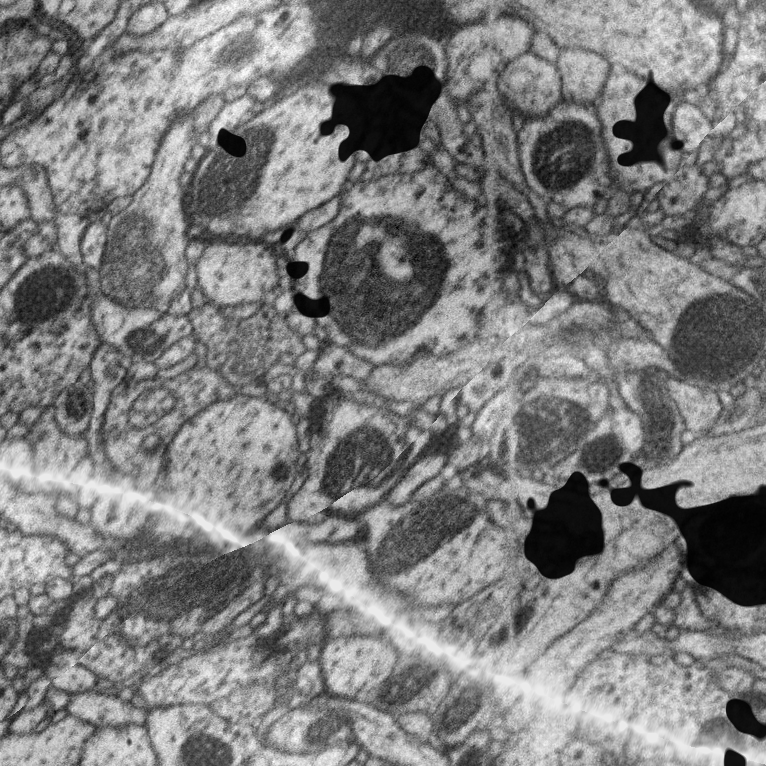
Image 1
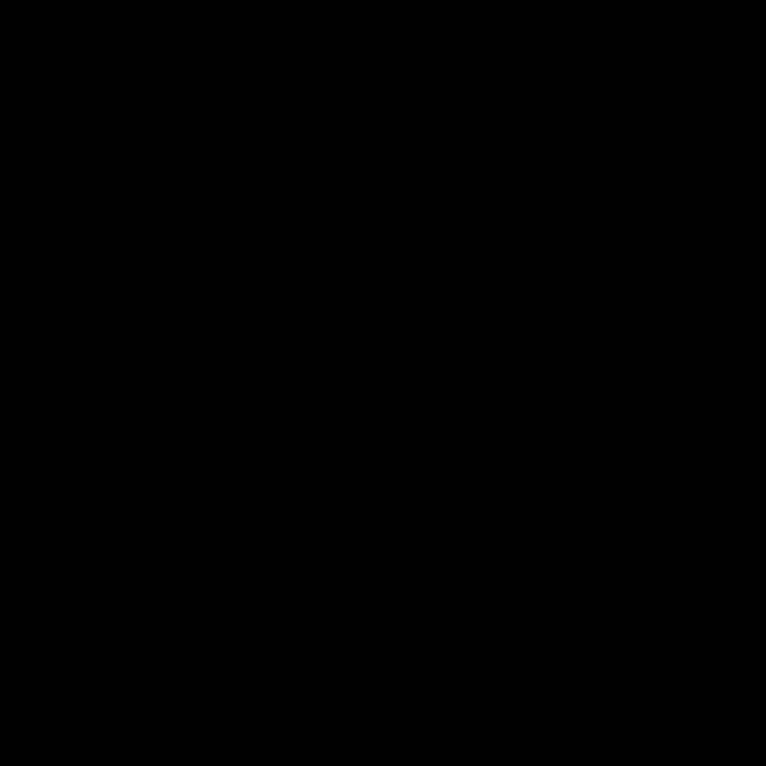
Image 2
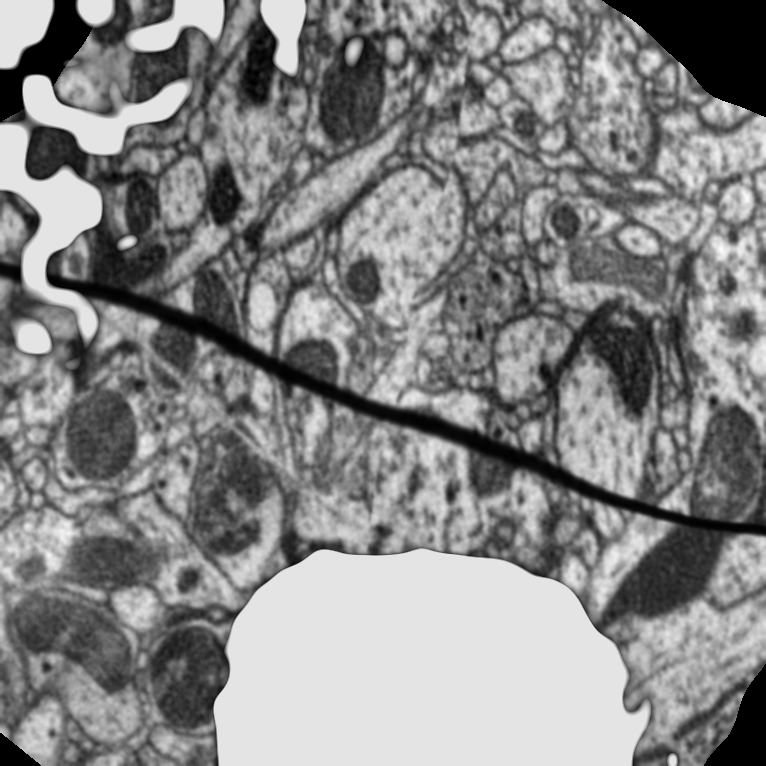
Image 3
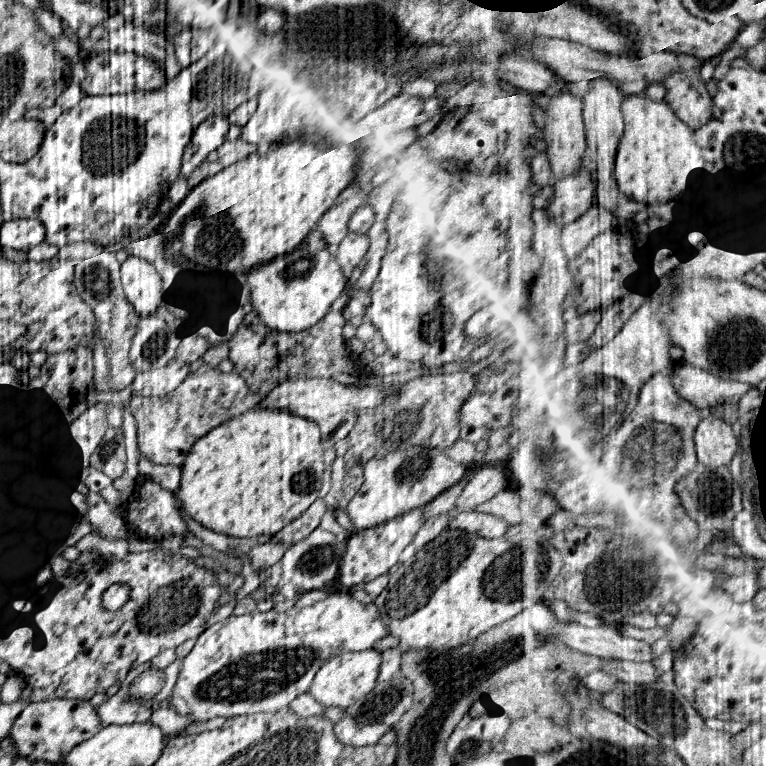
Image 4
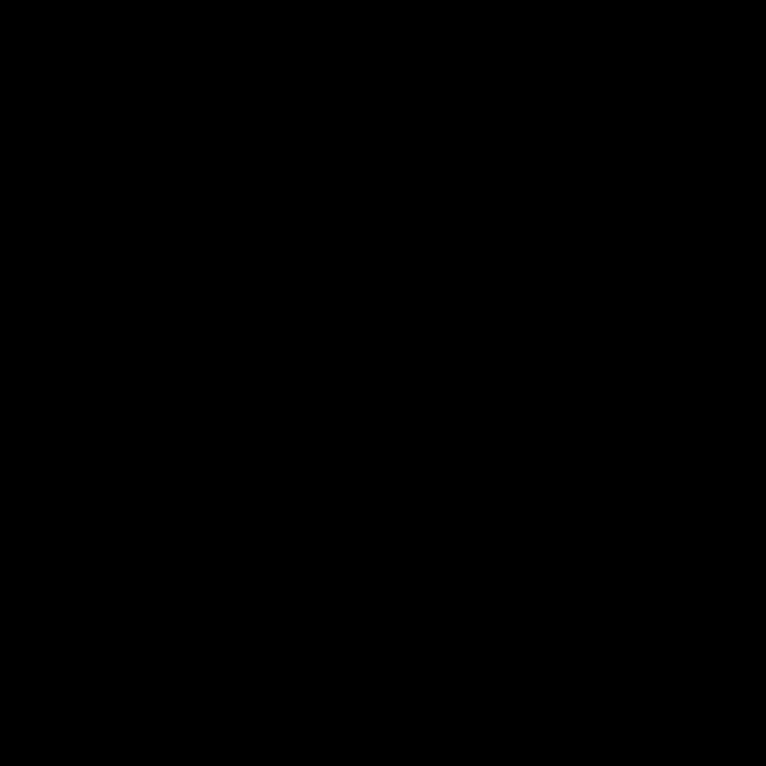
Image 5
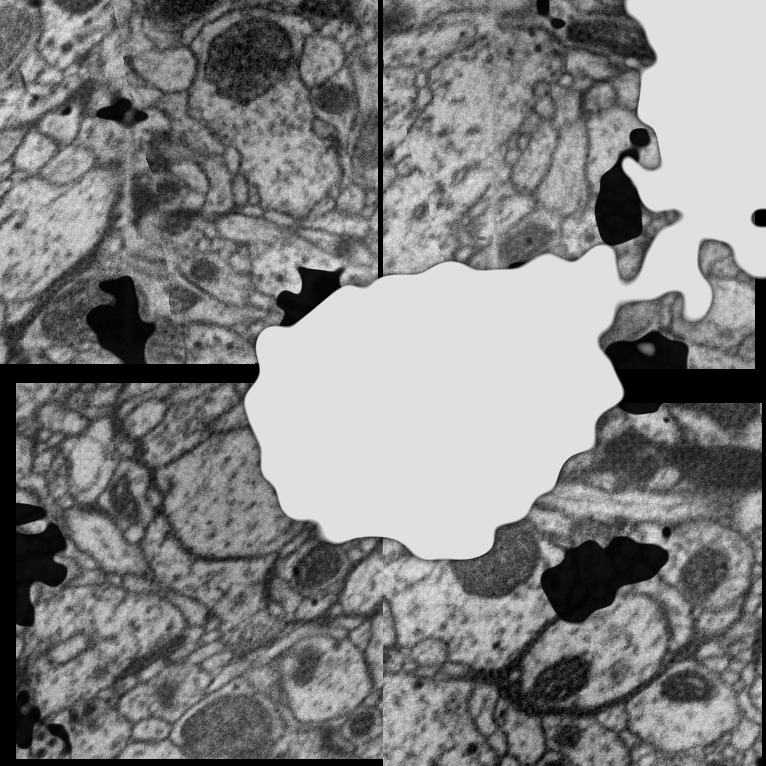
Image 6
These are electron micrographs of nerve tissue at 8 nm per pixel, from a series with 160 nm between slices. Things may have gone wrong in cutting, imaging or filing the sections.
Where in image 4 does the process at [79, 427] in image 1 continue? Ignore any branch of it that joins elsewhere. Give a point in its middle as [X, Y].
[109, 456]

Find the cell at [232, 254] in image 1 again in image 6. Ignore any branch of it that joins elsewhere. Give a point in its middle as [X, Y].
[685, 707]

